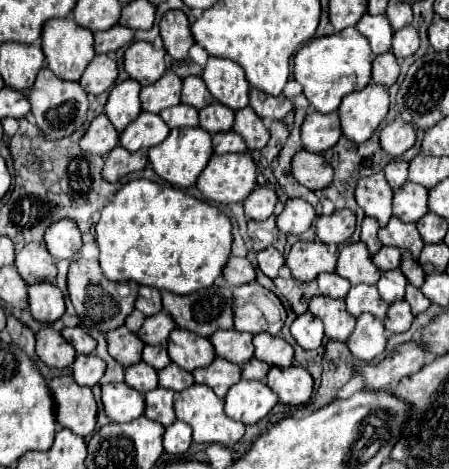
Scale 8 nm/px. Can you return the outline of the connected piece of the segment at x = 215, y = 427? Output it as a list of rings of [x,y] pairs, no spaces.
[[[194,383],[188,389],[176,393],[174,409],[176,409],[176,417],[180,421],[186,421],[192,427],[194,443],[220,443],[224,447],[232,447],[244,435],[244,423],[230,419],[224,413],[224,399],[216,397],[216,393],[206,385],[196,385]]]

